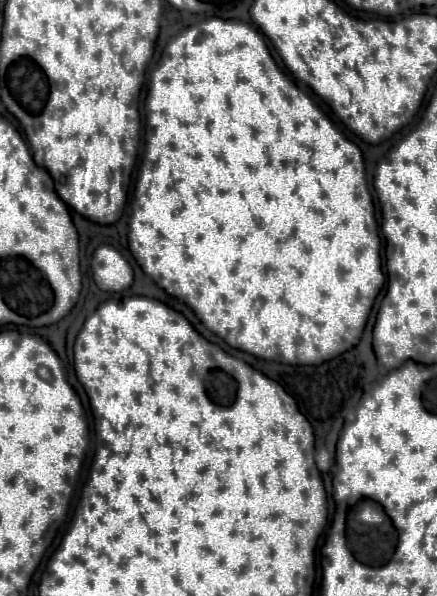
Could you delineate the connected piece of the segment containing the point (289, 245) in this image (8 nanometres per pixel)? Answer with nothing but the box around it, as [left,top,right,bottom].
[128,17,384,366]

